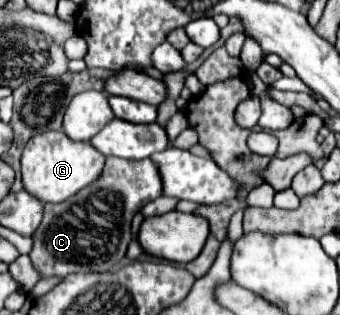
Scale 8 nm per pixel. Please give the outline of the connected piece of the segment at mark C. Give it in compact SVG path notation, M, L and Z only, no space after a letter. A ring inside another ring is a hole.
M106 157L102 177L80 189L74 197L62 203L46 205L44 217L32 235L30 261L42 277L66 277L68 273L110 271L126 255L132 241L130 223L138 207L162 195L162 179L150 159L126 161L120 157Z

